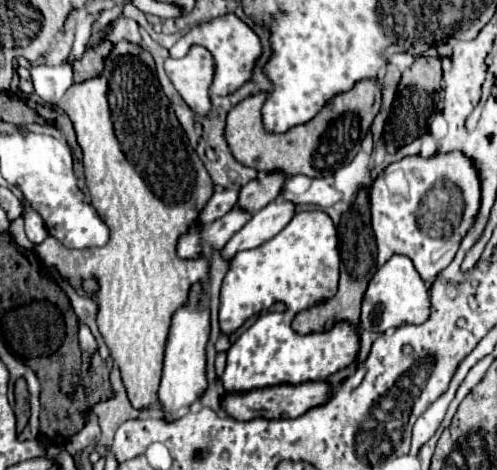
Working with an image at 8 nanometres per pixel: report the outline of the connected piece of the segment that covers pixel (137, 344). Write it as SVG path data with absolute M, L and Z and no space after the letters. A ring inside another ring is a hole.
M129 41L115 43L105 59L101 75L83 83L73 83L61 99L61 109L69 115L77 143L83 151L85 181L91 193L91 205L109 225L111 237L103 247L65 249L53 235L47 235L47 239L39 243L35 251L39 253L43 263L47 261L49 265L53 265L61 273L61 277L69 277L69 281L81 281L81 277L99 279L101 289L95 299L99 303L97 325L103 341L111 349L111 355L121 369L129 401L137 409L159 407L157 385L161 381L161 361L169 317L173 315L173 309L185 305L185 293L189 293L189 285L193 281L205 281L209 275L209 263L205 259L179 259L175 245L179 235L195 223L197 213L213 195L213 181L195 149L189 145L189 139L185 137L185 131L181 129L169 105L169 99L159 85L151 53L141 45Z

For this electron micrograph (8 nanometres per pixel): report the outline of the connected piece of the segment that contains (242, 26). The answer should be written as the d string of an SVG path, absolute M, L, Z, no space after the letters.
M223 15L223 17L217 17L217 19L209 21L209 23L205 23L205 25L193 27L189 33L185 33L169 49L169 53L173 57L185 57L193 45L201 45L213 55L215 73L213 73L213 81L211 81L211 87L209 87L211 95L229 95L229 93L237 91L243 83L247 83L251 79L255 59L261 53L259 37L253 33L253 29L247 23L243 23L235 15Z

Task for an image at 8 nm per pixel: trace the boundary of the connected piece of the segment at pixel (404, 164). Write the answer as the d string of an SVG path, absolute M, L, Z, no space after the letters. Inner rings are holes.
M459 151L429 159L415 155L391 163L371 187L371 225L377 241L377 265L383 265L393 255L407 255L430 289L437 275L453 261L463 235L473 225L479 209L479 193L477 169Z

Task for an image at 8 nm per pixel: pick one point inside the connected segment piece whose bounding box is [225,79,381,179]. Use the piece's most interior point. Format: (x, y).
(317, 149)

